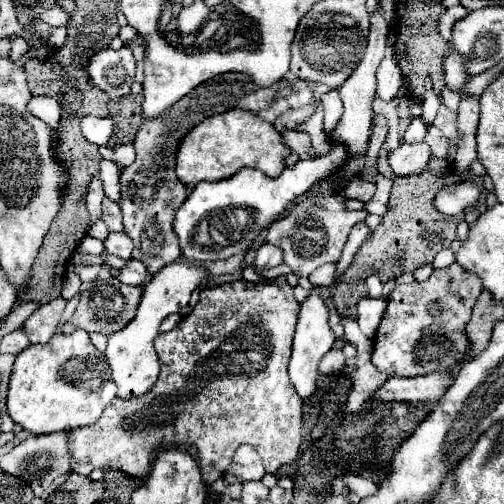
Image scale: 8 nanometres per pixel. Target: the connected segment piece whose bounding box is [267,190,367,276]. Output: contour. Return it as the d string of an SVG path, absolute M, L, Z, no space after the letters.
M343 190L335 192L333 198L315 198L313 194L307 194L305 204L299 204L287 218L277 220L269 228L267 242L283 248L285 264L289 264L299 276L309 276L311 270L325 262L337 264L351 228L365 220L365 210L345 210L343 200Z

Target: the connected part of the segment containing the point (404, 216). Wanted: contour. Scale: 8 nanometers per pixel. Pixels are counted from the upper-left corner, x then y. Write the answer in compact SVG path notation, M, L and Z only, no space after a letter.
M433 158L425 172L417 176L403 176L395 178L391 198L389 198L389 210L383 216L381 224L371 232L371 236L363 242L359 252L355 254L353 264L349 270L341 276L339 284L331 288L333 300L339 312L351 312L351 300L361 300L367 296L365 278L371 274L377 274L383 282L395 280L397 276L405 272L415 272L417 268L431 264L435 254L443 248L449 248L449 244L457 236L457 224L465 217L465 212L455 218L443 216L435 210L433 198L439 188L445 186L445 174L453 174L453 168L449 160L445 158Z

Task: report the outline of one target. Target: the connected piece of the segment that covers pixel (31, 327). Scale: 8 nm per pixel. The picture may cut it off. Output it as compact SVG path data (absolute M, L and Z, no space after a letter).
M62 296L40 306L23 322L23 332L27 332L29 344L45 344L53 336L60 324L66 301Z

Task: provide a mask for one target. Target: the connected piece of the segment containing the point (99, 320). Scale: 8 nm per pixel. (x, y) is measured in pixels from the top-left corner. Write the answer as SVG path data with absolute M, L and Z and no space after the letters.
M115 278L103 280L103 284L93 284L91 288L87 288L85 292L81 292L81 300L79 306L75 308L73 316L69 318L69 322L63 326L63 332L73 332L77 328L83 328L87 332L99 332L99 334L113 334L123 330L135 316L139 300L141 300L141 286L125 286Z

